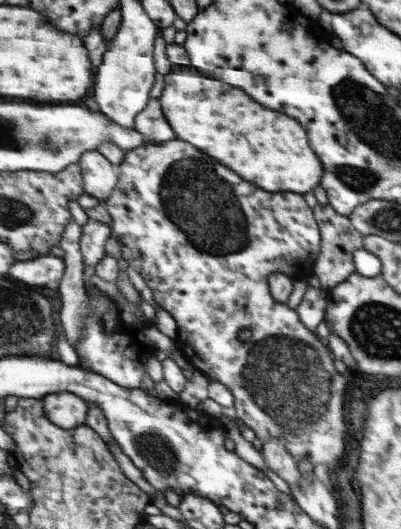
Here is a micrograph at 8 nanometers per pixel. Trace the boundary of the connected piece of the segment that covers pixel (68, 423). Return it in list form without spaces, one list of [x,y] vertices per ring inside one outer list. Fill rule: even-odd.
[[[58,392],[44,401],[46,415],[64,429],[75,429],[88,425],[90,405],[85,399],[72,392]]]

